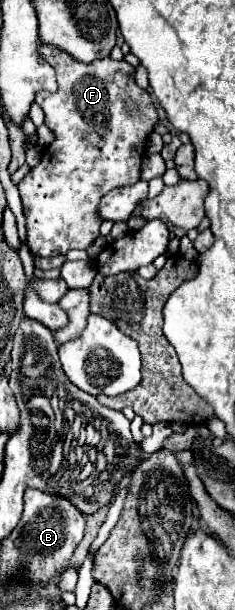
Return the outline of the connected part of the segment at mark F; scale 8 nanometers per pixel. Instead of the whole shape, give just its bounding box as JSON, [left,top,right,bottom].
[17,44,157,256]

